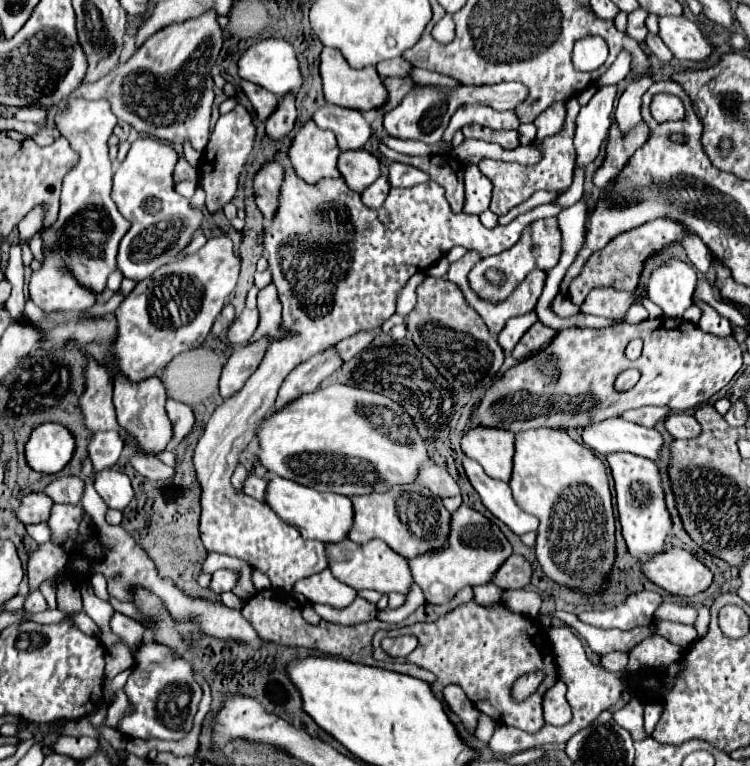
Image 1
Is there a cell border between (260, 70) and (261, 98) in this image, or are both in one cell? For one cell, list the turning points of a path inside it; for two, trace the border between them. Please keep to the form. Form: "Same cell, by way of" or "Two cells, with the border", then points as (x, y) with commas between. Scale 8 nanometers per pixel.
Two cells, with the border (243, 80), (255, 83), (259, 87), (264, 87), (267, 91), (280, 97)

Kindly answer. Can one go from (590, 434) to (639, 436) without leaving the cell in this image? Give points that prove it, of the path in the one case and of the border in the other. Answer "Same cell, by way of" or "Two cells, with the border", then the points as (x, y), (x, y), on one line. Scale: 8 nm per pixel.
Same cell, by way of (616, 444)

